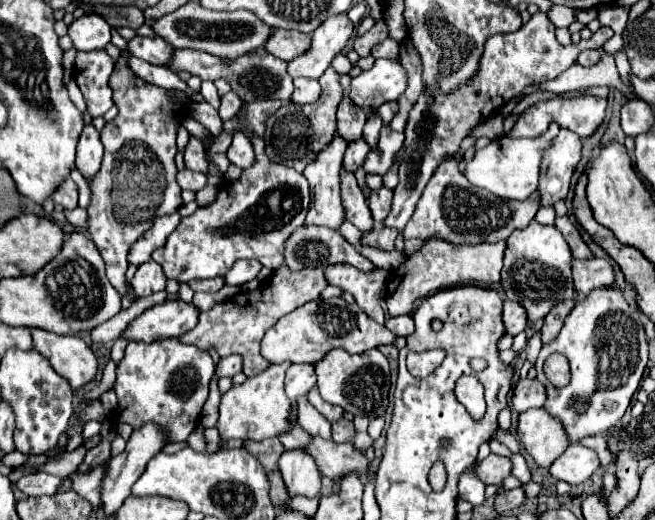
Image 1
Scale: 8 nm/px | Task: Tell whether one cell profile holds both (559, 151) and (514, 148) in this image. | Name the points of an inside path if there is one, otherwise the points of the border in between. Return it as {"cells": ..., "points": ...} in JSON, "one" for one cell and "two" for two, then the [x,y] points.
{"cells":"two","points":[[537,192],[543,153],[545,149],[552,145],[555,137],[559,134],[560,128]]}

